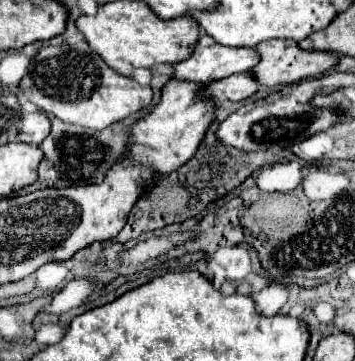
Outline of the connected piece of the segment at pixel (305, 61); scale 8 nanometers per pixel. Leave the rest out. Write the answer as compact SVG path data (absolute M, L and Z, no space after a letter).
M273 39L273 41L263 41L261 45L255 47L261 61L257 63L257 69L251 69L253 77L257 77L257 81L263 87L277 87L277 85L289 85L289 83L299 83L307 77L315 77L323 71L327 71L329 67L333 67L339 57L325 53L325 51L303 51L297 49L295 41L285 41L285 39Z

